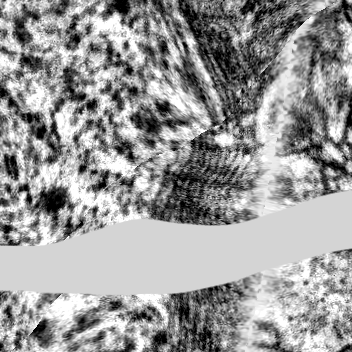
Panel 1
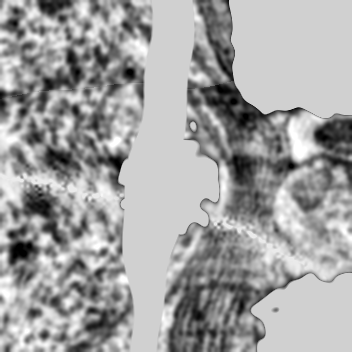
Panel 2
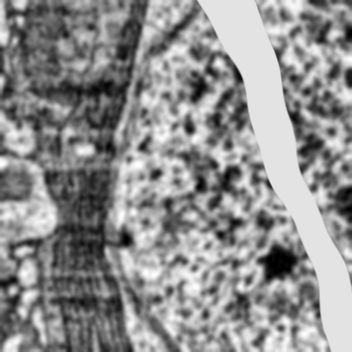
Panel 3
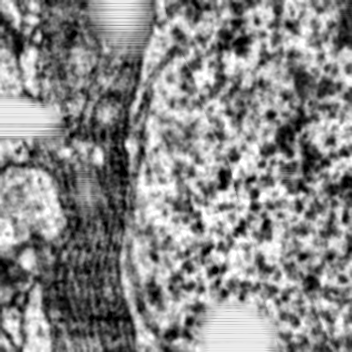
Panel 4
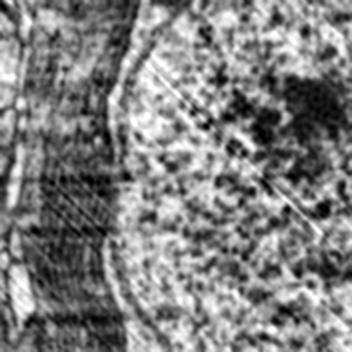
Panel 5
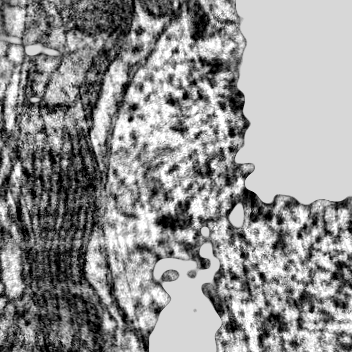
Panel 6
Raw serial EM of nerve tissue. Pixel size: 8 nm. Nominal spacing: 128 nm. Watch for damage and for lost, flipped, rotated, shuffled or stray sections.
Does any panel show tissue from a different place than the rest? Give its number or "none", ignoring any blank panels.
none

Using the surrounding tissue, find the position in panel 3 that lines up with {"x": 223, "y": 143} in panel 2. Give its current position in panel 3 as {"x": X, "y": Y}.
{"x": 131, "y": 143}

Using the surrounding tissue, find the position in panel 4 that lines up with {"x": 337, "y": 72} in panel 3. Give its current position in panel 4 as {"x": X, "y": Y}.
{"x": 322, "y": 58}

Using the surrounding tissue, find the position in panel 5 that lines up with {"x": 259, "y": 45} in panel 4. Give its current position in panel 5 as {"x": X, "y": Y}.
{"x": 263, "y": 64}

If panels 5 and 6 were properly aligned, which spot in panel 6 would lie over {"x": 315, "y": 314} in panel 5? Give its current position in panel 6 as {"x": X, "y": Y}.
{"x": 305, "y": 318}

